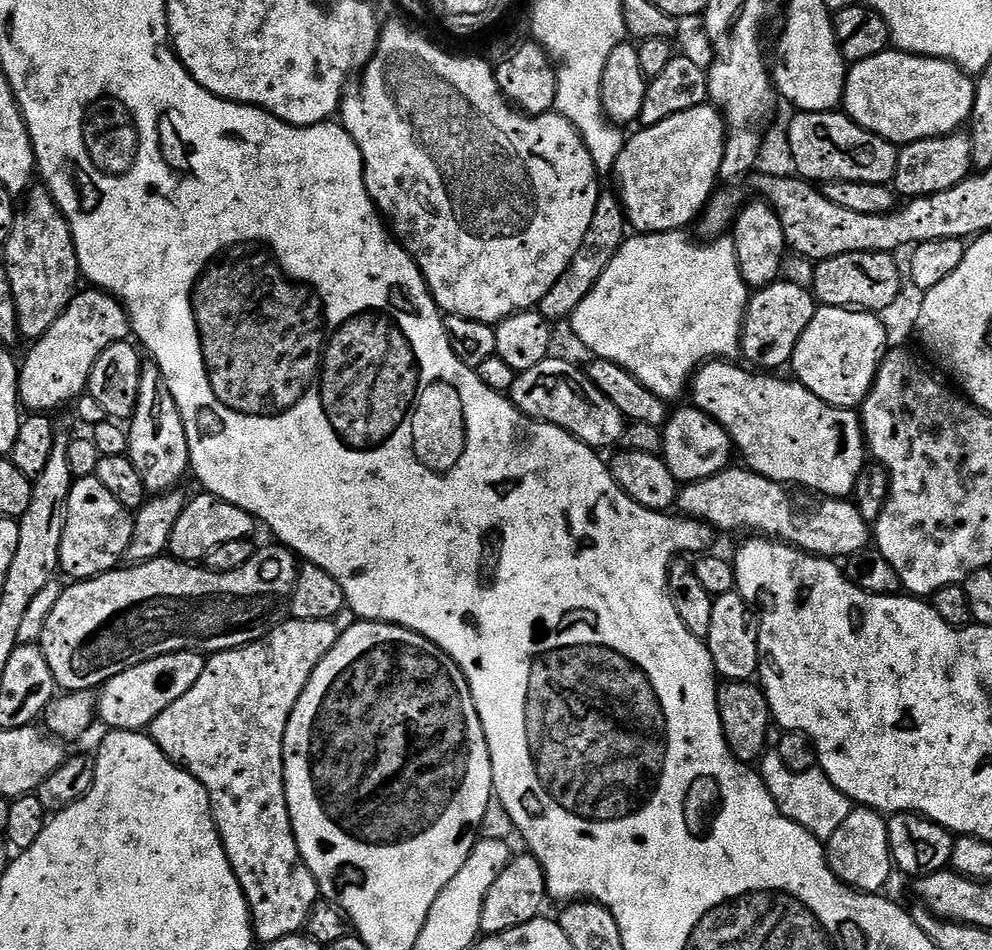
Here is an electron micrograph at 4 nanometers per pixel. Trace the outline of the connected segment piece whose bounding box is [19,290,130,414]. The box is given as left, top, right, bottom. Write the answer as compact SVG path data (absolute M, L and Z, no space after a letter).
M99 290L77 291L66 310L46 330L46 334L31 345L28 357L19 365L20 402L29 413L52 414L63 404L70 405L85 395L94 362L110 346L128 340L128 312L116 297Z

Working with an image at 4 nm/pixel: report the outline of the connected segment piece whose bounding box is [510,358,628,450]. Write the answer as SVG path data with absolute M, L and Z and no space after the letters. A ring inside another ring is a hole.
M549 358L519 373L510 393L512 405L531 420L545 420L566 430L591 448L605 450L623 441L627 421L614 402L610 401L594 382L587 378L585 369L575 368L568 360Z

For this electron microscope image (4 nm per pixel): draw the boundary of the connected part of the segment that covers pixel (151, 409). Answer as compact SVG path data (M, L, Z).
M154 362L141 367L138 382L138 402L130 423L126 428L128 437L127 457L134 470L138 470L138 478L142 478L145 493L159 494L171 492L189 471L188 443L186 442L186 426L182 422L182 414L170 394L160 368Z

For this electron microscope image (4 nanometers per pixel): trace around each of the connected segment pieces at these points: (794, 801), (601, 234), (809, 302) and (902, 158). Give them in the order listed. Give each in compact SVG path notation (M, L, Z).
M774 750L769 751L759 761L758 775L774 798L780 813L821 842L827 842L831 838L834 830L838 830L838 826L846 822L854 807L853 801L846 794L842 794L842 790L835 788L828 775L820 771L819 767L811 768L809 772L791 772L786 770L786 762L782 762L782 758L778 758Z
M603 193L595 207L593 221L590 222L590 229L586 232L586 237L582 240L582 245L578 246L578 251L574 254L570 266L559 278L558 282L551 287L546 298L540 300L538 311L543 314L549 322L564 321L571 317L572 312L577 308L579 302L597 284L598 278L606 270L606 266L614 258L614 254L620 249L628 234L627 217L624 215L623 205L612 193Z
M788 278L759 289L748 301L744 332L740 336L740 352L749 360L747 363L756 370L776 370L772 368L791 365L798 338L802 338L806 326L810 326L817 307L818 301L811 291Z
M957 130L948 136L935 136L903 145L898 151L894 188L904 198L933 196L958 186L972 171L972 137L967 131Z

